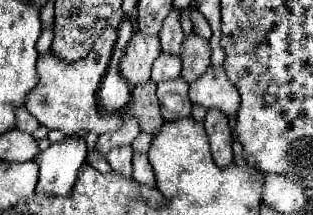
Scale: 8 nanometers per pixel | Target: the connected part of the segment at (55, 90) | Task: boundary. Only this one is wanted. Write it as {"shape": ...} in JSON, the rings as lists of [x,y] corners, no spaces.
{"shape":[[[105,29],[101,37],[97,39],[97,45],[93,47],[93,53],[89,53],[85,59],[65,65],[65,61],[57,61],[53,53],[43,55],[37,61],[37,87],[27,95],[27,111],[37,117],[37,121],[47,129],[59,129],[65,135],[81,135],[87,131],[93,131],[97,135],[117,131],[123,125],[123,119],[119,113],[105,113],[97,103],[97,85],[101,83],[101,75],[105,75],[105,69],[109,65],[109,57],[115,45],[117,31]]]}

